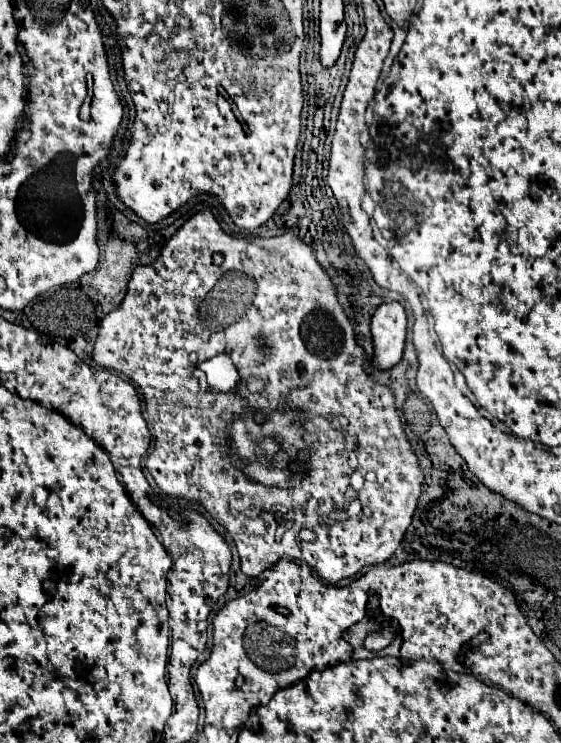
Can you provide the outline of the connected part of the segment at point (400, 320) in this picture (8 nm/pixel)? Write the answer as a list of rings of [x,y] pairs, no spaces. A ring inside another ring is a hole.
[[[401,302],[381,304],[371,320],[371,334],[375,344],[375,364],[383,370],[401,360],[407,338],[407,314]]]

